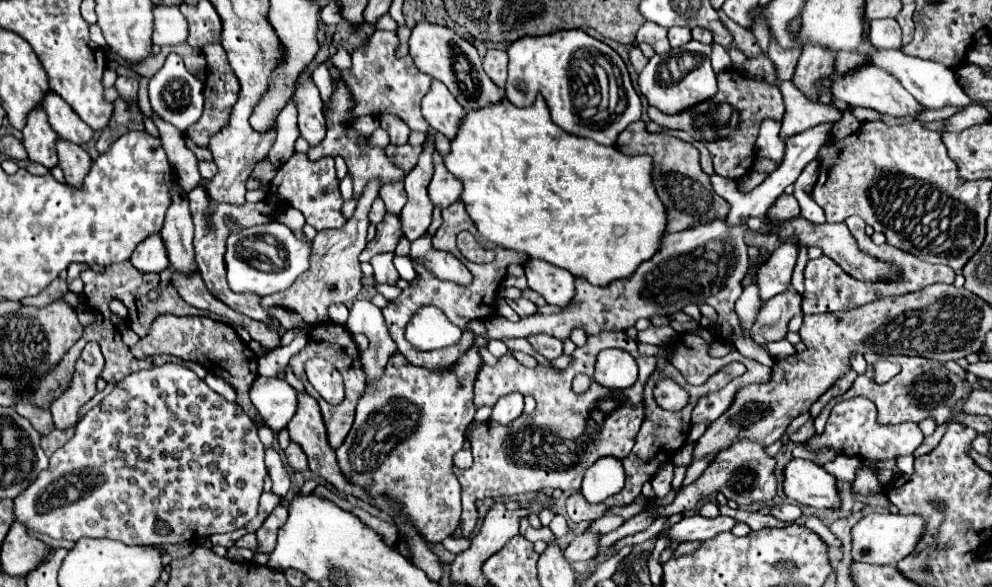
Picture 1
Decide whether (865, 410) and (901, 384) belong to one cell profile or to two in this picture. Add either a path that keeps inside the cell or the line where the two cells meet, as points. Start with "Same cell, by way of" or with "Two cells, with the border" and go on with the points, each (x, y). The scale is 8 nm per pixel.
Two cells, with the border (839, 401), (857, 396), (870, 399), (877, 407), (877, 420), (880, 425), (897, 425), (907, 422), (918, 424)

